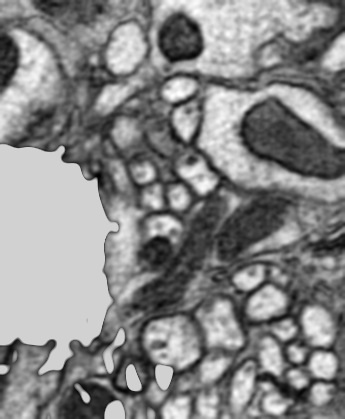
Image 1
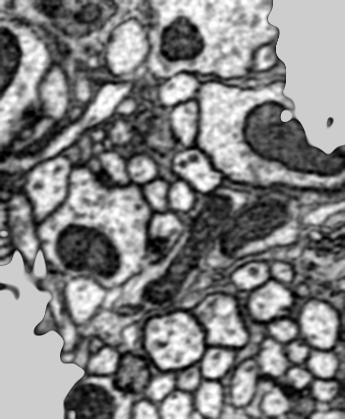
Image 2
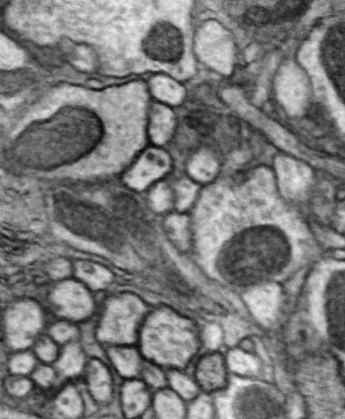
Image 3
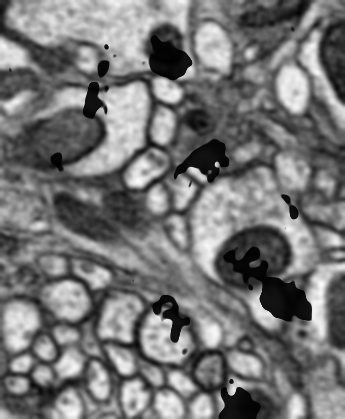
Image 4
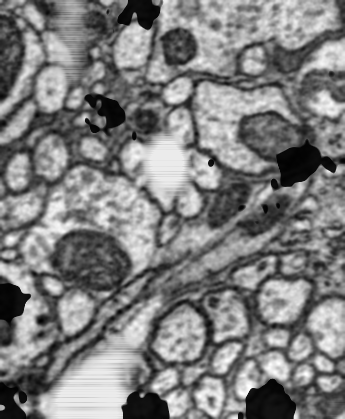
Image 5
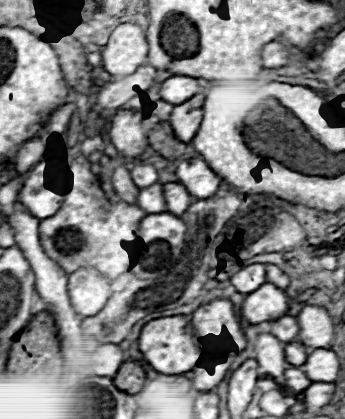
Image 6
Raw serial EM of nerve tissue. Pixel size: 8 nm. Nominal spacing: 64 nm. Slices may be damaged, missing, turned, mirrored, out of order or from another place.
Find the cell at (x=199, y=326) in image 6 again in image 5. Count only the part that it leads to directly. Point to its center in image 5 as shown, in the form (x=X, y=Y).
(x=226, y=310)

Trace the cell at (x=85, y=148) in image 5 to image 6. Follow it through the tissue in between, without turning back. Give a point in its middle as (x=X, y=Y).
(x=128, y=193)

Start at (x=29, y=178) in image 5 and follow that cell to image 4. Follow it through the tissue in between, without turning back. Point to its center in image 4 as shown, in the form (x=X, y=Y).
(x=323, y=187)

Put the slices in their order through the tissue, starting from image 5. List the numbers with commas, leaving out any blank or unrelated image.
5, 4, 3, 2, 1, 6

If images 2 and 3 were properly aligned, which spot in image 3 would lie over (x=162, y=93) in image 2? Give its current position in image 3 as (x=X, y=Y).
(x=182, y=93)

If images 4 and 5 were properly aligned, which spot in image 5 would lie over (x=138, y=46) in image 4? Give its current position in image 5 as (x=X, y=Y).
(x=206, y=46)

